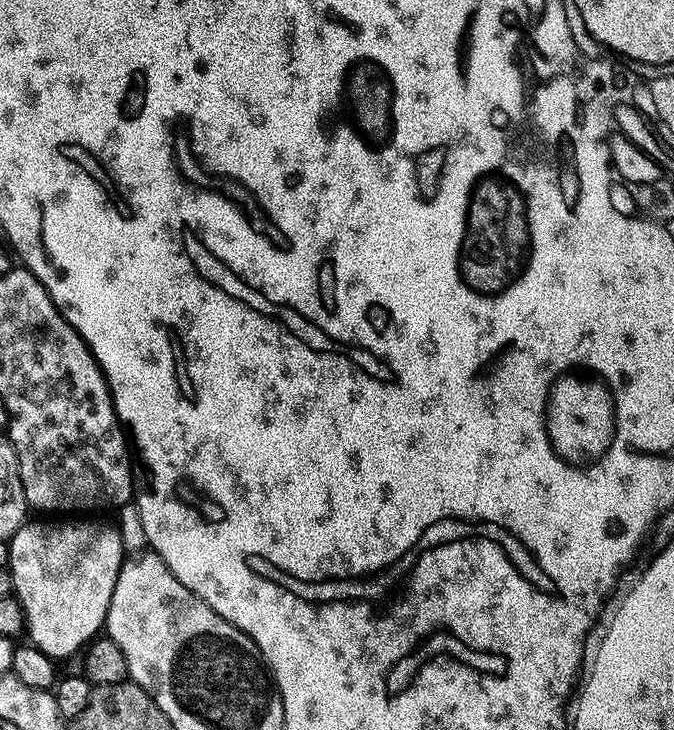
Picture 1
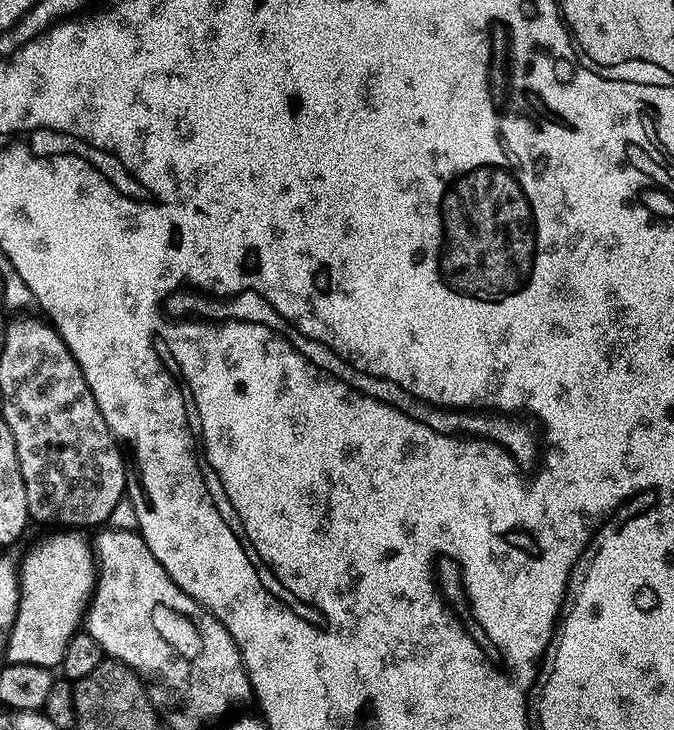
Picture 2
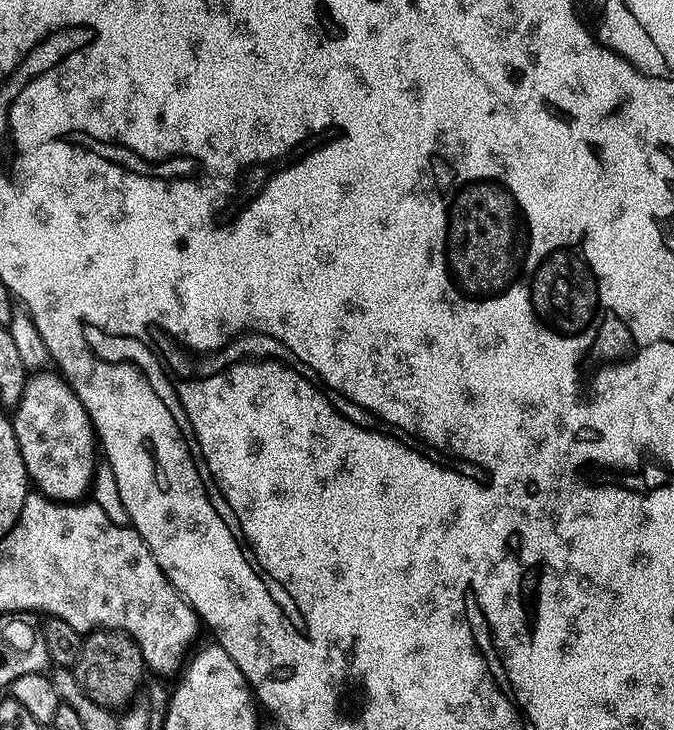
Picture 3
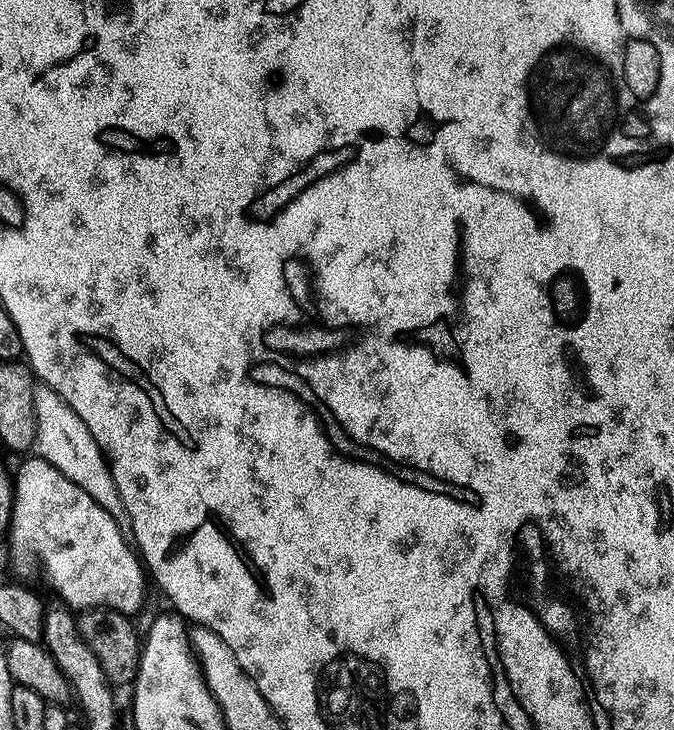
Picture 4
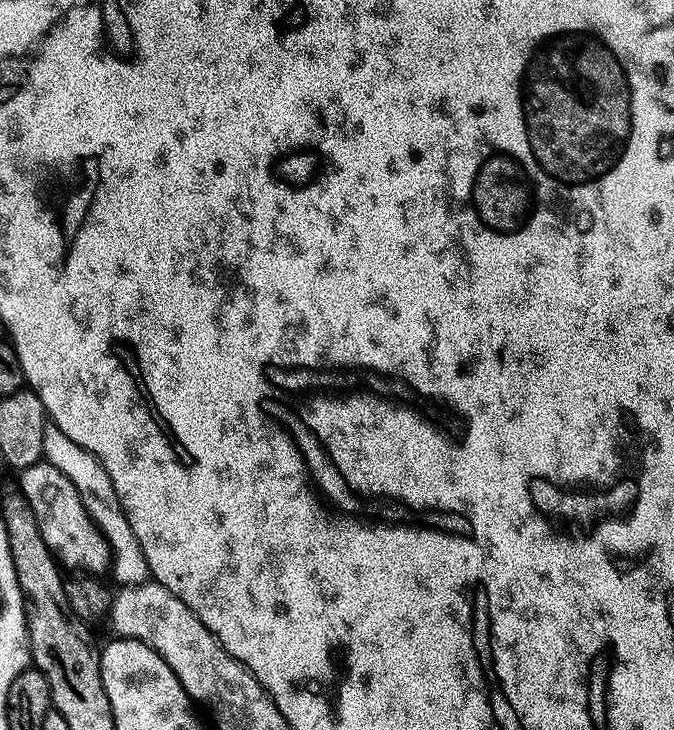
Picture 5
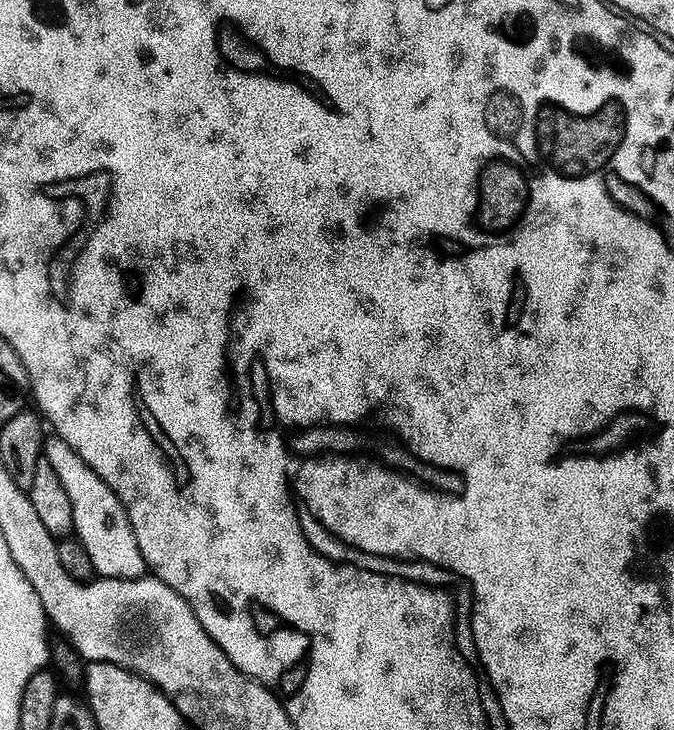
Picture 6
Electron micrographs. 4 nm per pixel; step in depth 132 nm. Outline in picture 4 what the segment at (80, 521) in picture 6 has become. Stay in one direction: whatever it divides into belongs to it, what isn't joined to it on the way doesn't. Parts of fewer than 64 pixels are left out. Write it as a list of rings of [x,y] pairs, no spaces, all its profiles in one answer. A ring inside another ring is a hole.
[[[37,383],[34,390],[34,414],[36,415],[36,442],[34,445],[35,455],[41,456],[50,466],[54,466],[60,472],[64,473],[74,486],[82,486],[86,494],[118,526],[118,530],[129,538],[134,534],[134,526],[130,522],[130,514],[126,514],[126,506],[122,506],[122,498],[118,494],[118,486],[114,482],[112,472],[108,469],[108,459],[104,457],[103,450],[94,442],[94,434],[86,430],[86,422],[70,410],[70,406],[59,396],[50,386]]]

